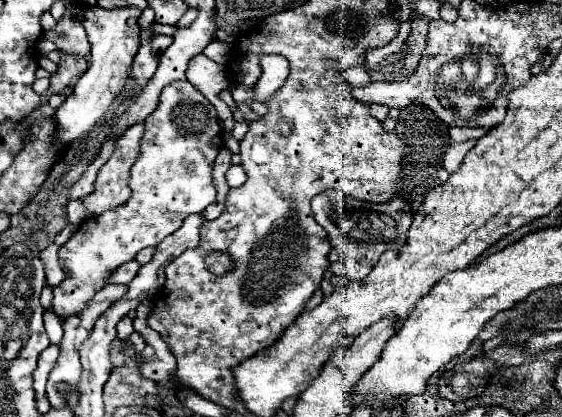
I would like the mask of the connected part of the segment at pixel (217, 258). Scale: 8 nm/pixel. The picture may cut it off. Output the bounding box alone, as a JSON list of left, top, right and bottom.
[206,252,232,274]

